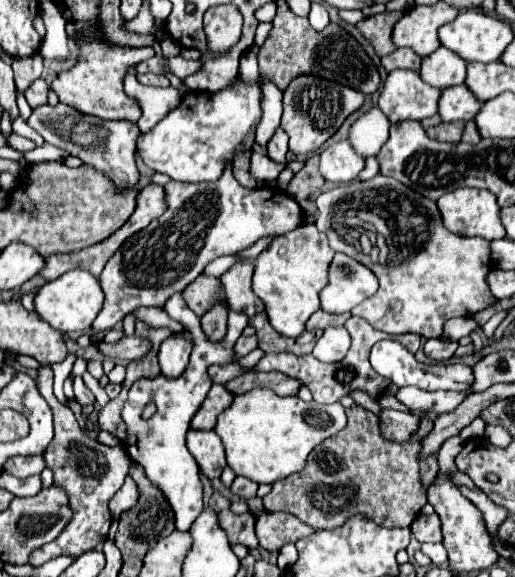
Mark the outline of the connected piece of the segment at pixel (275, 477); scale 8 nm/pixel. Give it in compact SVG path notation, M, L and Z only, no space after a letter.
M251 389L233 399L233 403L217 417L213 431L221 437L227 465L235 475L255 483L275 483L301 471L313 447L343 427L345 407L341 403L305 403L299 397L279 397L271 389Z

